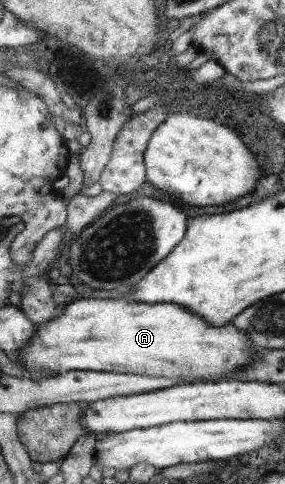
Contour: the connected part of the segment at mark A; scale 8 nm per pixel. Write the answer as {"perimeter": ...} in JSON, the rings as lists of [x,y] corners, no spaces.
{"perimeter":[[[81,297],[65,306],[59,316],[34,326],[32,337],[18,351],[17,366],[25,370],[25,375],[40,370],[52,370],[57,374],[83,370],[168,378],[184,374],[186,378],[196,376],[199,380],[236,370],[254,359],[256,350],[250,350],[246,336],[236,328],[212,328],[204,318],[179,305]]]}

